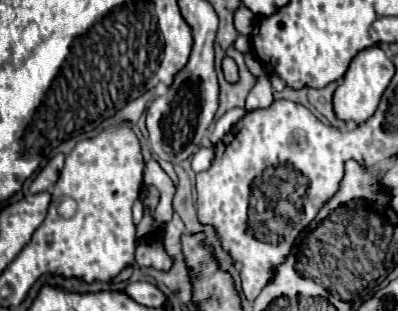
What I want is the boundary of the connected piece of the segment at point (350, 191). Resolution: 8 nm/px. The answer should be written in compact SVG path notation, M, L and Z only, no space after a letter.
M350 159L345 163L345 174L340 183L339 190L332 199L320 209L314 219L318 225L330 213L351 202L362 199L370 191L370 175L357 161Z

